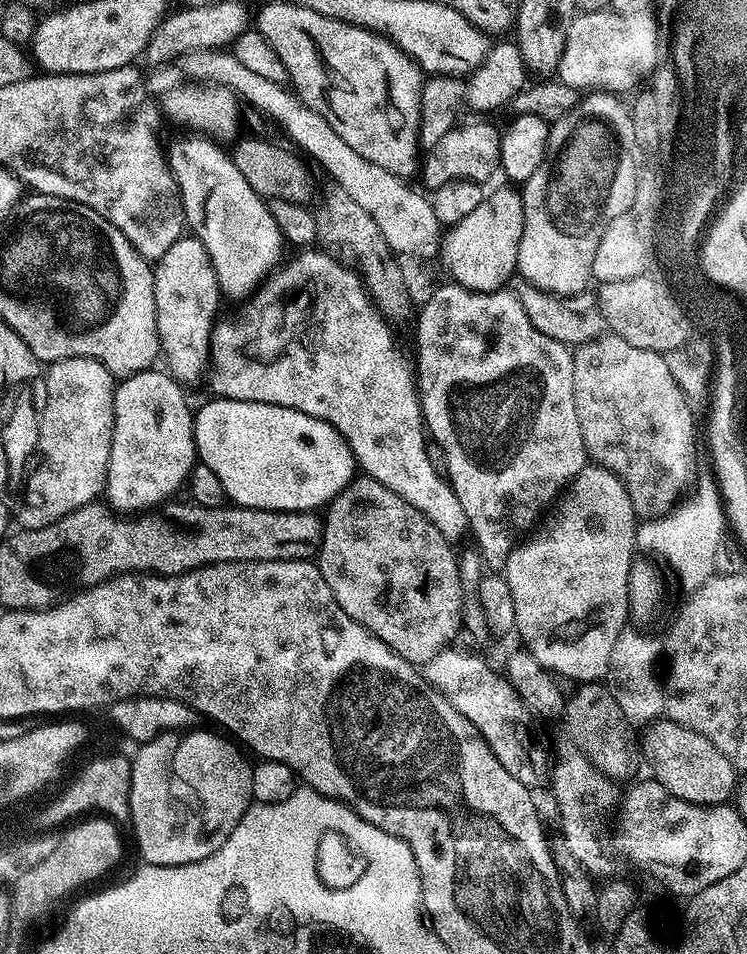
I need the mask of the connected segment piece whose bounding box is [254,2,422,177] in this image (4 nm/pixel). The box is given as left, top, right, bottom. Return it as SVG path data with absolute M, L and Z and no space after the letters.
M268 4L254 16L255 31L266 38L270 50L278 56L287 76L287 83L296 97L314 114L320 114L330 124L330 130L356 150L366 162L374 162L386 170L403 177L412 167L417 167L416 151L421 151L419 126L419 98L422 69L412 57L406 55L397 44L379 32L359 28L334 18L322 18L314 10L284 4Z

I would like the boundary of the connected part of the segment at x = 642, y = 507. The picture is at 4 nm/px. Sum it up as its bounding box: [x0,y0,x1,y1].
[570,334,697,517]

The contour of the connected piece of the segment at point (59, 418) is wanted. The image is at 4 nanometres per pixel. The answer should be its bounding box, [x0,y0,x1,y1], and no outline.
[14,358,117,528]

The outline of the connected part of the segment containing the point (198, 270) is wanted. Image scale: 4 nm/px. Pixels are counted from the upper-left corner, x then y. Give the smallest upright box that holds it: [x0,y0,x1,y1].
[152,234,222,386]

